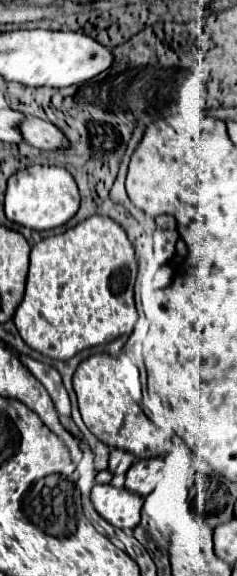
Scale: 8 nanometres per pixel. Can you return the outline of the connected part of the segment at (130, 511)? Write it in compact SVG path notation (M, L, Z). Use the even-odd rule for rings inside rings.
M95 485L91 501L97 513L119 529L135 529L141 521L141 507L145 503L141 495L113 485Z

